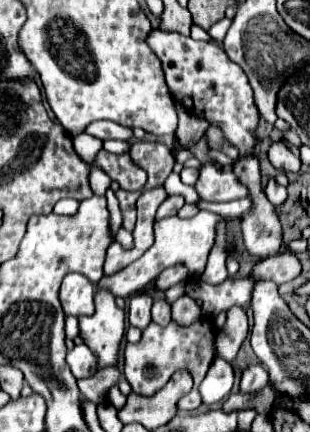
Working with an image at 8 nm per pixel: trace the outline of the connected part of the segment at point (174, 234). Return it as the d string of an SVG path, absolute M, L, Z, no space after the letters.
M201 210L197 216L183 220L177 216L171 218L163 218L155 222L155 242L153 246L133 264L125 266L121 272L113 274L113 276L103 276L101 282L97 284L97 288L109 288L115 296L131 296L139 290L143 290L151 280L155 280L165 268L173 266L173 264L185 264L189 268L189 276L191 278L199 278L201 272L205 270L207 264L207 256L213 248L215 242L215 224L217 224L219 216L207 210Z

